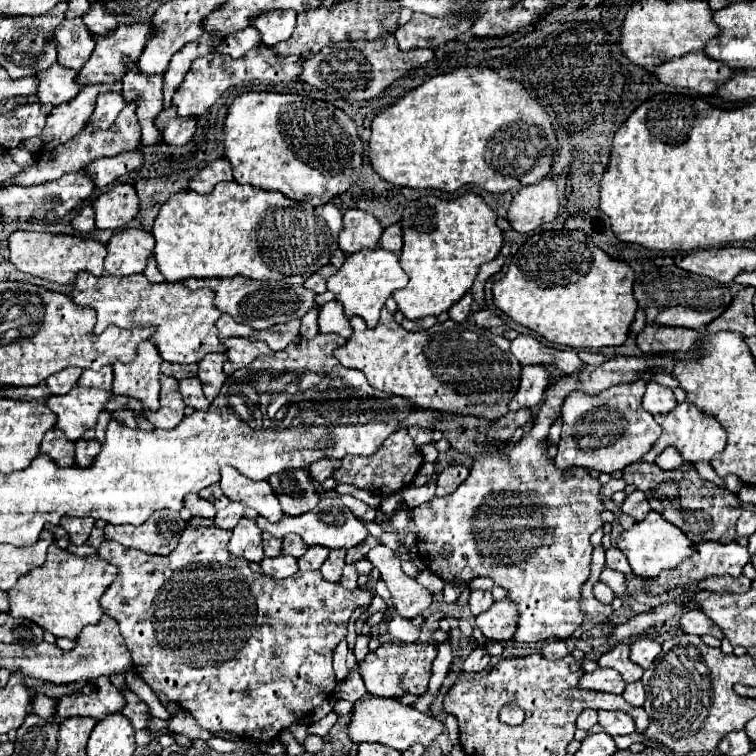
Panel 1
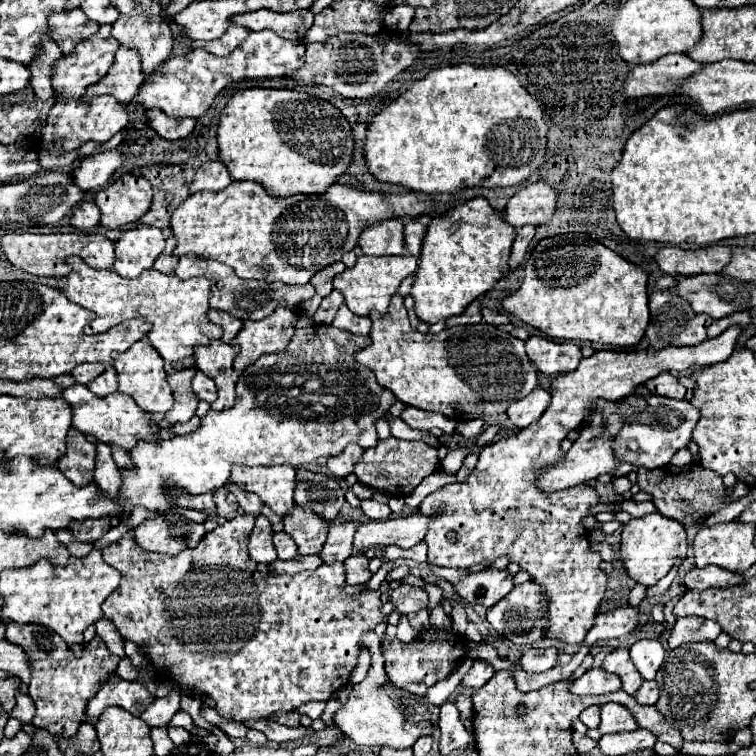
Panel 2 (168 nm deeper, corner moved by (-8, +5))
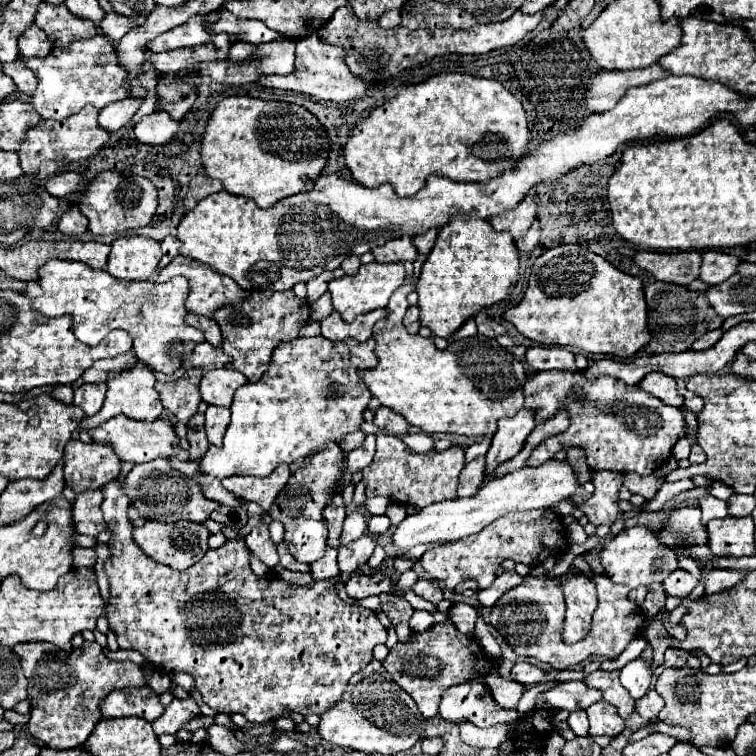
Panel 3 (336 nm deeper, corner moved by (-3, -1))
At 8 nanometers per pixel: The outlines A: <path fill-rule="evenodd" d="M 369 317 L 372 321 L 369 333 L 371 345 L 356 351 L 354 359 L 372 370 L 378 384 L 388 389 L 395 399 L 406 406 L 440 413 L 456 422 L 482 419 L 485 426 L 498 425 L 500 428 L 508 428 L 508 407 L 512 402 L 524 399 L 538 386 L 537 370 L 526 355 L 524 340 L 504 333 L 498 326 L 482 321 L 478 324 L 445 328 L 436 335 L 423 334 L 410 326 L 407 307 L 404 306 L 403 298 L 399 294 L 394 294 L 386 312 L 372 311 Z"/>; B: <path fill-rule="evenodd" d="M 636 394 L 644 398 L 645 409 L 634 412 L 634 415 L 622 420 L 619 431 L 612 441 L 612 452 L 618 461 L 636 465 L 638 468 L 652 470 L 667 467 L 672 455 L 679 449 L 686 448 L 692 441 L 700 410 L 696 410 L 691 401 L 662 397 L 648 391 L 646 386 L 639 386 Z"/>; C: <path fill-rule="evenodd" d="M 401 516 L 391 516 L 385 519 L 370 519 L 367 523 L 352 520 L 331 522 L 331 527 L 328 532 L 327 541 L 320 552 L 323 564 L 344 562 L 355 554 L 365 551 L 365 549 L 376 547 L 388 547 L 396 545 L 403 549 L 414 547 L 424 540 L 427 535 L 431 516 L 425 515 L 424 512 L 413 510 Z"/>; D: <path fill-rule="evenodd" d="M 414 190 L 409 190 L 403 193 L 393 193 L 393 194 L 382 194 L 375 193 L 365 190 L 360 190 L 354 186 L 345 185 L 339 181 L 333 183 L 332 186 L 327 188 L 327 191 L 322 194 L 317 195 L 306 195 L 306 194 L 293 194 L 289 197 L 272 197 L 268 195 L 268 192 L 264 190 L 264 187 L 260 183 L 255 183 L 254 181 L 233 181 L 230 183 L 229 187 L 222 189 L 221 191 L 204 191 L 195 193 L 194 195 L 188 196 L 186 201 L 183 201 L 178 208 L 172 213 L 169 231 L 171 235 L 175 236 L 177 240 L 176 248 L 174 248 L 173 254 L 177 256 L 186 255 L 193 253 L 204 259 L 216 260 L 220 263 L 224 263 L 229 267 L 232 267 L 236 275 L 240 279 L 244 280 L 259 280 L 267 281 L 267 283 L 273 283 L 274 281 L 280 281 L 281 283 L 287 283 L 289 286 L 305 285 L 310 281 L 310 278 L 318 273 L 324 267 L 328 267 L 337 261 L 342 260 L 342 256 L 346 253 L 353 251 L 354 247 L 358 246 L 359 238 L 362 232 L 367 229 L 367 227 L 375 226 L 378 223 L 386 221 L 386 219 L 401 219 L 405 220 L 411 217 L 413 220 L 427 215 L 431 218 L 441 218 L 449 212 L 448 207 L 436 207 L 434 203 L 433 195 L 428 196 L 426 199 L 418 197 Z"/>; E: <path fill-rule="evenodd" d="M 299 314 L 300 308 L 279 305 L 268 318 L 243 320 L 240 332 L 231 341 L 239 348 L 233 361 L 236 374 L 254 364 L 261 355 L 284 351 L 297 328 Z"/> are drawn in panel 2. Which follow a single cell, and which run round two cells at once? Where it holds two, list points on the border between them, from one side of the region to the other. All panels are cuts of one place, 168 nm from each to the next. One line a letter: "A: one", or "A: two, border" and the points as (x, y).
A: one
B: one
C: two, border (359, 523), (352, 542), (354, 552)
D: one
E: one

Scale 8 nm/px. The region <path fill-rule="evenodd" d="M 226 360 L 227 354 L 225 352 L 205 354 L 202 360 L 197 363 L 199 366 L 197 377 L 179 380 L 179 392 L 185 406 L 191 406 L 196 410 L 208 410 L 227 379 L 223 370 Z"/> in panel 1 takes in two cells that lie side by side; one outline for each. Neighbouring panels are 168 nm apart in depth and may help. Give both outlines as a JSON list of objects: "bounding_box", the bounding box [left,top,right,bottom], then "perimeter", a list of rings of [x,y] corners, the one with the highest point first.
[{"bounding_box":[197,352,227,402],"perimeter":[[[210,352],[205,354],[197,365],[199,366],[197,378],[200,380],[206,399],[212,402],[220,393],[220,389],[227,379],[223,370],[226,363],[227,354],[225,352]]]},{"bounding_box":[179,377,211,410],"perimeter":[[[188,377],[179,380],[179,392],[185,406],[191,406],[196,410],[208,410],[211,402],[204,395],[202,384],[197,377]]]}]

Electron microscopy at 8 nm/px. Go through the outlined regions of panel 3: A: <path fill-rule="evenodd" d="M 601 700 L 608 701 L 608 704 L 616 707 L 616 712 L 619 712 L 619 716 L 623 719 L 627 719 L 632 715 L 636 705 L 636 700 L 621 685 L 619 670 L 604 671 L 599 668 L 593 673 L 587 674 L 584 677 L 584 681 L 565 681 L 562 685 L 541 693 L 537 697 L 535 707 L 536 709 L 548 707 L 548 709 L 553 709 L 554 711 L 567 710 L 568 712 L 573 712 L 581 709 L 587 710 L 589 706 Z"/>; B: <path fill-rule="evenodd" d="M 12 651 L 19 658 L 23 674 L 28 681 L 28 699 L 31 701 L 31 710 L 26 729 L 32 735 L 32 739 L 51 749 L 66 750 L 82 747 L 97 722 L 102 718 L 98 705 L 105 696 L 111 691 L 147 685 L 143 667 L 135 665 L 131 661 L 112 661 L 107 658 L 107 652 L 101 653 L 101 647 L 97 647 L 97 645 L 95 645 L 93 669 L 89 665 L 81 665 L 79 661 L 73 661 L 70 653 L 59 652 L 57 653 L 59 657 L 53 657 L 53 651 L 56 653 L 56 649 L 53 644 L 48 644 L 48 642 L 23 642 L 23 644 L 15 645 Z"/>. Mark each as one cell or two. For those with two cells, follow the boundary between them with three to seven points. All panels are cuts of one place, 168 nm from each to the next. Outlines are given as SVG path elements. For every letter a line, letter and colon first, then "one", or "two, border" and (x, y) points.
A: two, border (583, 681), (592, 687), (596, 687), (602, 693), (603, 699)
B: one

